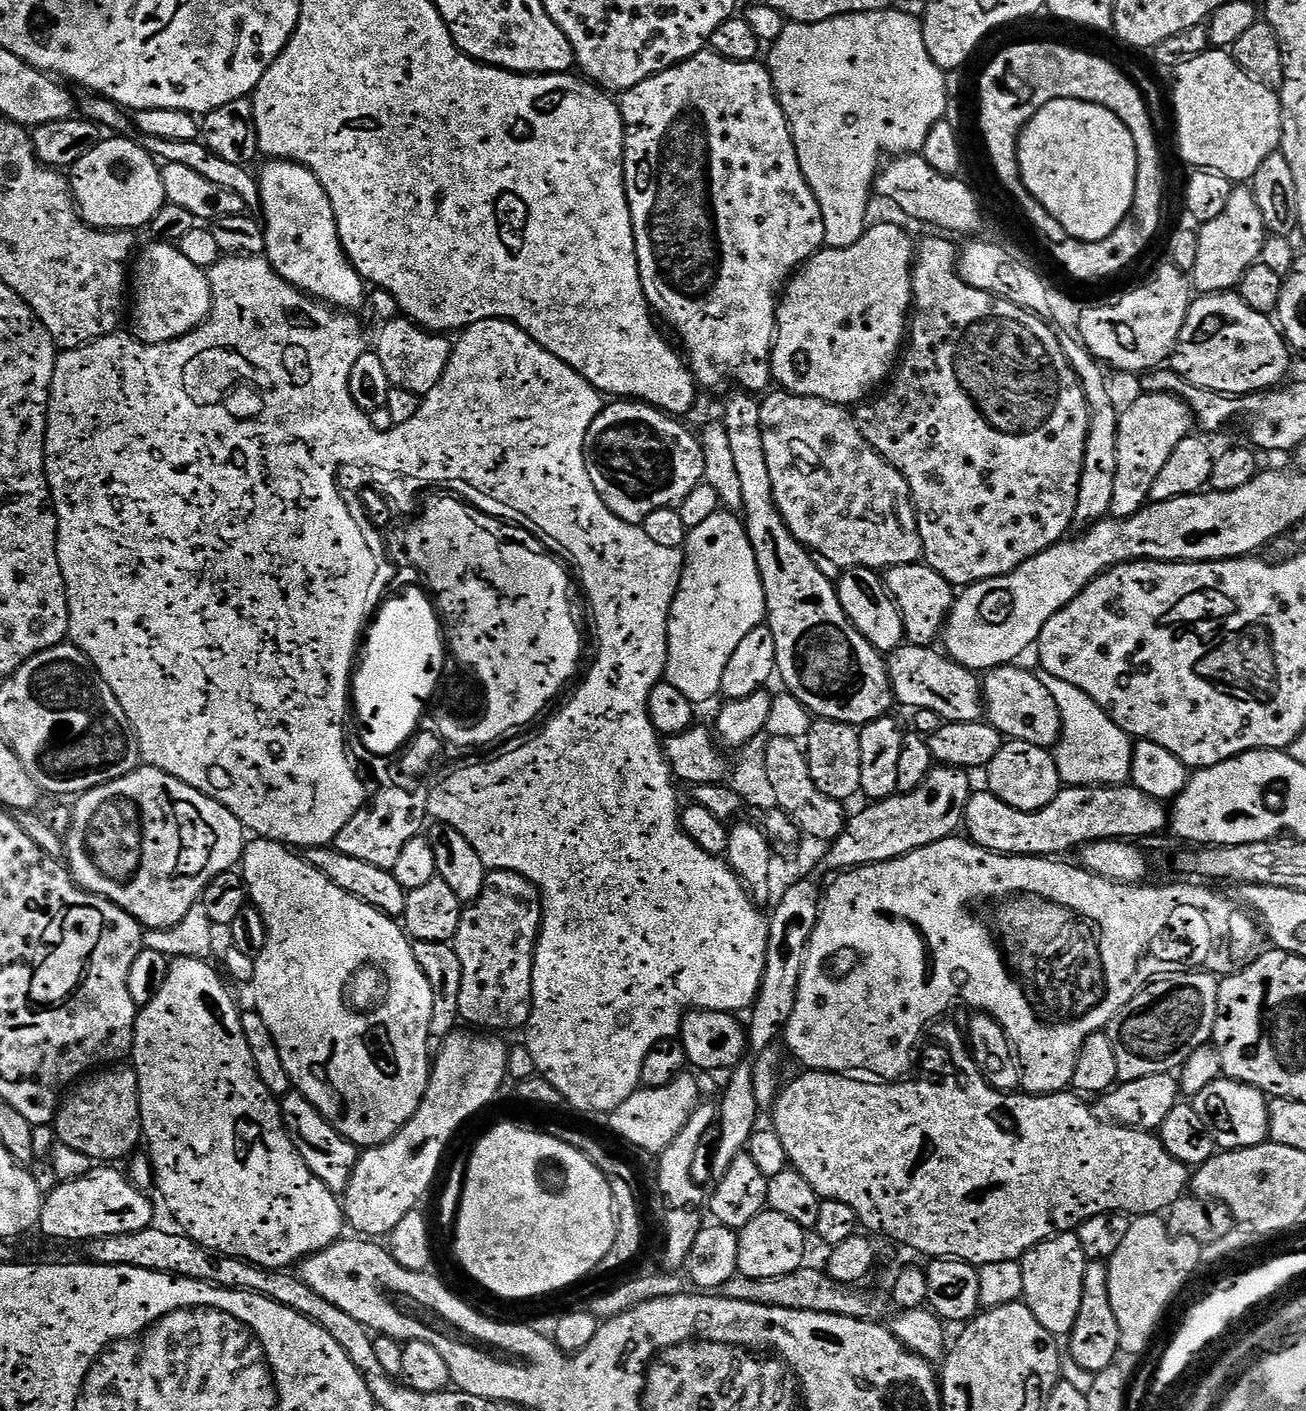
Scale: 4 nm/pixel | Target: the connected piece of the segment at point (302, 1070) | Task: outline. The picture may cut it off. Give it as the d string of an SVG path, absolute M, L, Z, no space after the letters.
M249 839L244 845L242 875L247 899L251 907L260 912L265 924L265 948L255 957L254 978L250 985L252 996L256 999L254 1011L262 1018L262 1022L266 1022L266 1030L270 1030L274 1038L278 1054L282 1054L282 1062L286 1065L286 1074L290 1074L292 1079L293 1089L303 1094L351 1144L364 1150L385 1144L418 1110L428 1088L430 1075L428 1044L430 1045L430 1018L434 1014L434 990L430 990L430 982L418 966L409 937L393 917L330 882L330 878L322 874L322 870L314 867L303 855L289 850L279 840Z

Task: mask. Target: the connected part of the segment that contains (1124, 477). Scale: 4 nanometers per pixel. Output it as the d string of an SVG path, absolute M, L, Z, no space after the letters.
M1165 392L1140 394L1140 397L1119 413L1117 426L1117 474L1114 476L1114 492L1111 511L1117 520L1129 520L1132 515L1124 508L1138 504L1142 508L1149 503L1154 486L1162 466L1170 454L1174 454L1182 438L1193 435L1194 417L1177 397L1168 396Z

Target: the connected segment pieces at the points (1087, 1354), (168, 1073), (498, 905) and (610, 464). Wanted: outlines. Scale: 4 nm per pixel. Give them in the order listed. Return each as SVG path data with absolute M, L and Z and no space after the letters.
M1090 1262L1082 1278L1082 1306L1078 1306L1078 1322L1067 1337L1066 1352L1082 1370L1097 1373L1115 1365L1121 1355L1120 1331L1114 1306L1110 1306L1110 1274L1107 1263Z
M173 959L171 961L166 982L162 982L160 989L154 994L149 1004L139 1009L136 1017L136 1033L132 1043L130 1057L131 1067L136 1069L138 1090L140 1091L140 1131L143 1143L148 1143L146 1155L152 1162L155 1191L160 1191L164 1204L170 1215L176 1219L175 1227L196 1244L201 1244L211 1252L219 1252L221 1256L233 1256L239 1260L246 1260L249 1264L257 1264L259 1268L273 1270L288 1270L308 1259L315 1252L322 1251L335 1244L345 1235L346 1217L337 1193L331 1192L306 1166L302 1154L290 1142L288 1132L284 1128L284 1119L280 1116L280 1104L277 1097L258 1078L258 1070L254 1066L254 1058L250 1058L250 1046L246 1046L246 1034L242 1034L240 1021L241 1009L236 1009L230 993L224 989L220 976L210 966L207 959Z
M489 871L488 877L484 879L484 892L473 904L467 905L461 911L460 921L458 922L458 930L454 947L458 954L458 962L462 962L462 986L458 990L458 1010L460 1011L459 1019L464 1020L476 1030L500 1030L496 1028L520 1028L523 1029L527 1025L530 1014L532 1013L532 963L534 962L534 954L536 953L536 937L540 934L540 892L526 878L522 878L513 872Z
M612 402L594 418L584 443L594 490L618 518L643 525L654 510L676 508L704 479L699 439L673 418L643 402Z

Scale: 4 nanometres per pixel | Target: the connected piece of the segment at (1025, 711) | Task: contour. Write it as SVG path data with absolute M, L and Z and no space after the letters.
M1020 666L994 668L982 680L982 704L986 709L987 723L997 728L1009 740L1030 742L1034 746L1052 750L1060 742L1062 718L1058 702L1047 690L1046 684Z

